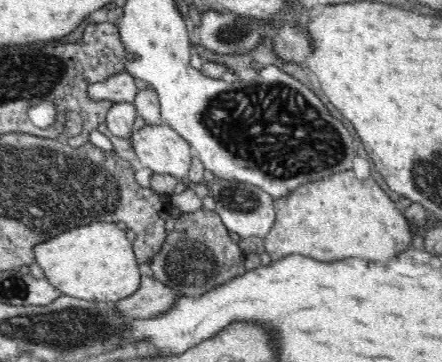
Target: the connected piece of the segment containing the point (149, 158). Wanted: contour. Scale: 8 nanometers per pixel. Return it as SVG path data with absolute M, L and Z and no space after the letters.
M147 125L141 133L133 131L131 143L147 169L163 177L175 177L181 187L191 185L189 177L195 151L183 137L179 137L177 131L167 125Z

